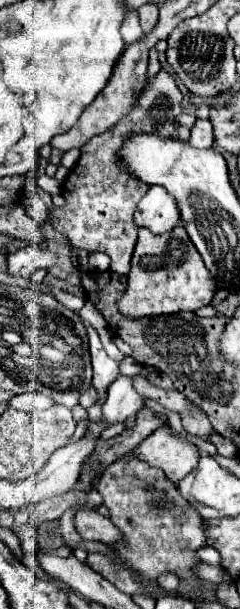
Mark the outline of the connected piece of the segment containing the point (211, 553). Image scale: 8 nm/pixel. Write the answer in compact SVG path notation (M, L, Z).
M212 547L200 548L196 552L199 559L210 565L220 565L221 557L220 554Z

